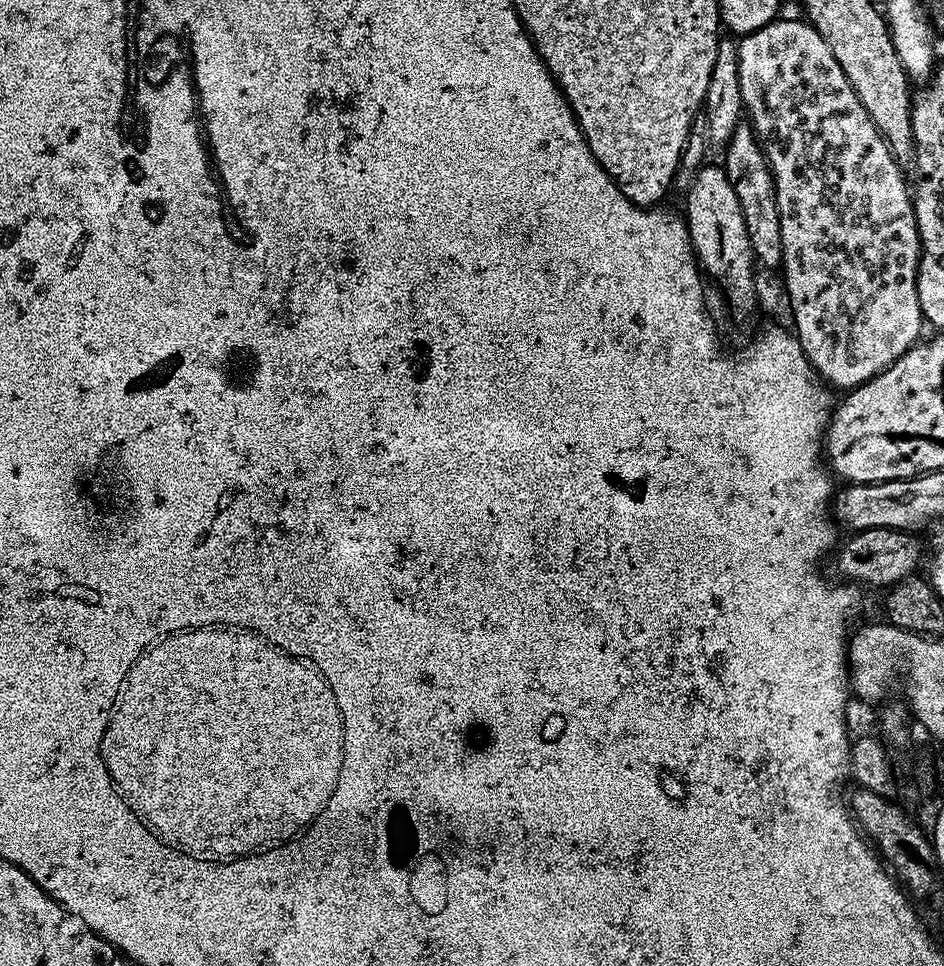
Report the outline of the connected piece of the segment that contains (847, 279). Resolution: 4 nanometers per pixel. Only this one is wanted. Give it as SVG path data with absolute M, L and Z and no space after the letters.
M777 18L772 23L762 26L762 30L743 37L736 49L738 78L742 86L744 112L764 151L775 184L777 208L781 220L782 271L784 270L782 288L786 293L786 300L788 296L789 306L792 307L792 320L796 323L794 335L799 340L808 363L812 365L821 381L827 382L833 389L851 390L859 388L867 380L874 379L879 372L885 372L894 361L902 358L921 339L920 327L925 327L926 321L918 302L920 235L916 225L914 200L910 195L910 184L904 181L904 176L900 173L903 172L901 165L896 163L888 144L874 126L870 114L866 112L866 106L858 102L858 94L854 94L846 74L842 74L842 66L838 66L834 54L830 54L830 46L826 46L822 34L818 34L818 30L811 24L803 19L800 20Z

